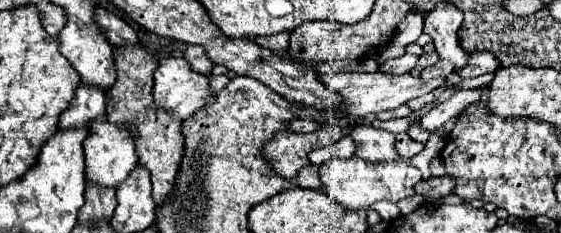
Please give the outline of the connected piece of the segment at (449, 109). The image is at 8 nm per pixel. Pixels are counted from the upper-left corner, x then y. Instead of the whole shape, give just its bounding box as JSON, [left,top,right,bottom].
[419,90,477,132]

